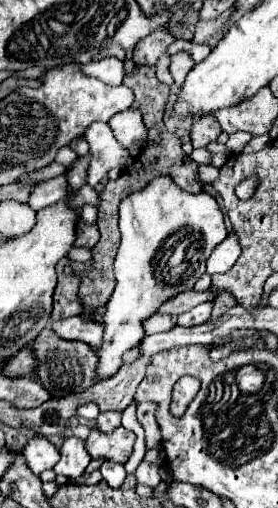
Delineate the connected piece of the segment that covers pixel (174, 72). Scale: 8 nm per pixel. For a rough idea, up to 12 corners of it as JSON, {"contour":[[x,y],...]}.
{"contour":[[188,53],[170,57],[170,75],[182,87],[194,61]]}

